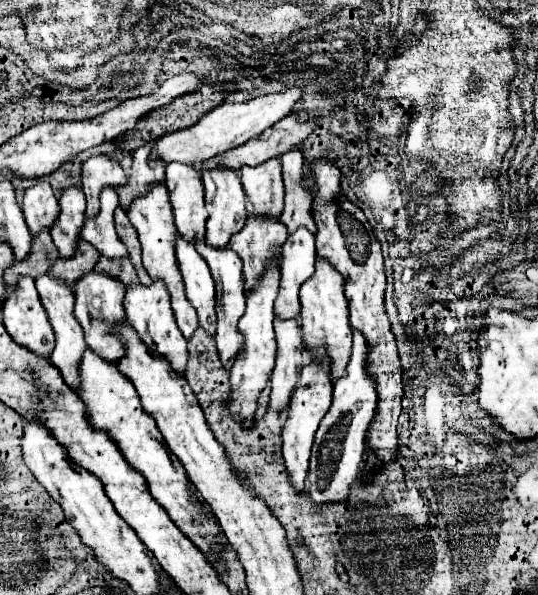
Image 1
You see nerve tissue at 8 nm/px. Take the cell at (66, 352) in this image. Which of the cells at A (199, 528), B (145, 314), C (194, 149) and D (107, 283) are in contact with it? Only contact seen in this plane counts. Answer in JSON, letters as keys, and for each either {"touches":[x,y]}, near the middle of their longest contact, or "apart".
{"A":{"touches":[78,367]},"B":"apart","C":"apart","D":{"touches":[76,318]}}

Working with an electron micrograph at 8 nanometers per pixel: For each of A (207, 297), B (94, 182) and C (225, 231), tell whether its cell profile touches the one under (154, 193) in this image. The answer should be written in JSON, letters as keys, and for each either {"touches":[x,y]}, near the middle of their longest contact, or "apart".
{"A":{"touches":[182,280]},"B":"apart","C":"apart"}

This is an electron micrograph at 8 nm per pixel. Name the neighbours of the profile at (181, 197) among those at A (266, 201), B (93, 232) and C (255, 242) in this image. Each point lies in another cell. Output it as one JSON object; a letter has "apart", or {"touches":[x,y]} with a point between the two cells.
{"A":"apart","B":"apart","C":"apart"}

